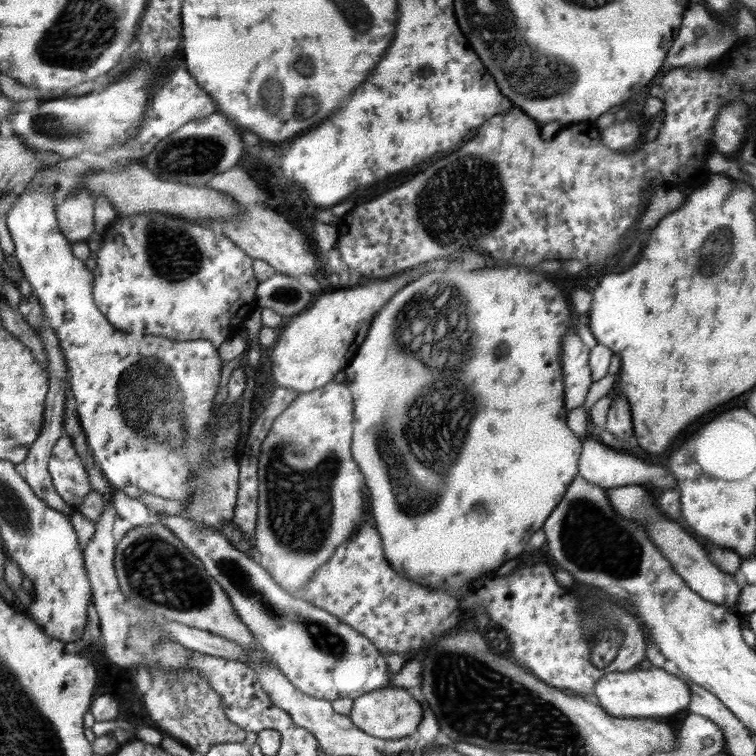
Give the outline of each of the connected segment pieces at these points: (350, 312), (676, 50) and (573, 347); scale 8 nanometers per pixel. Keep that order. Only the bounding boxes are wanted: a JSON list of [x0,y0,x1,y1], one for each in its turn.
[[272,274,402,393],[666,4,736,69],[561,330,593,410]]

